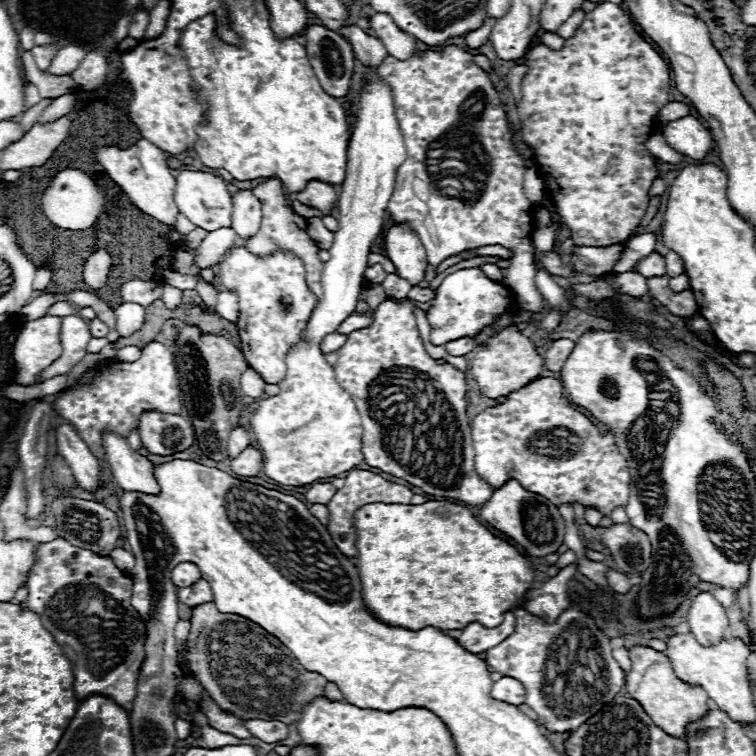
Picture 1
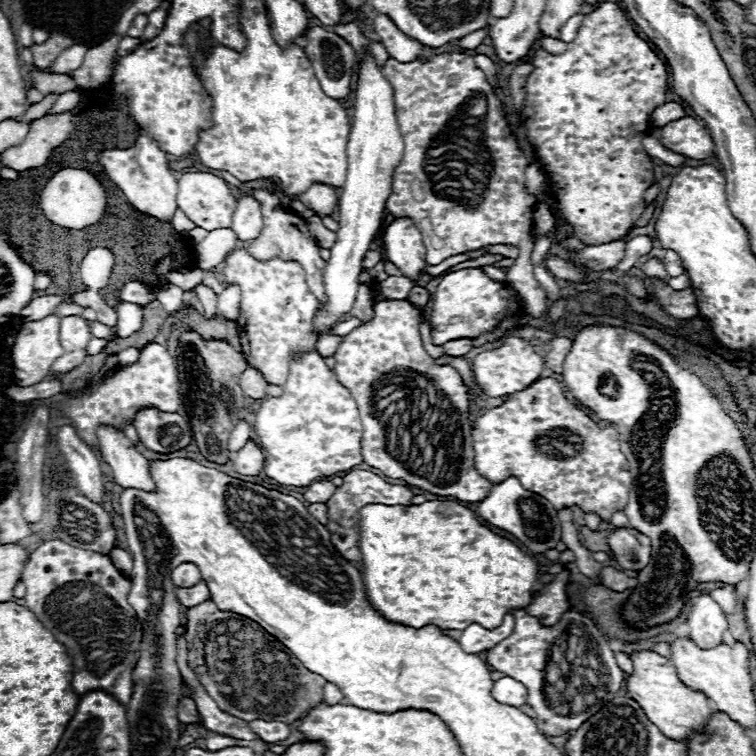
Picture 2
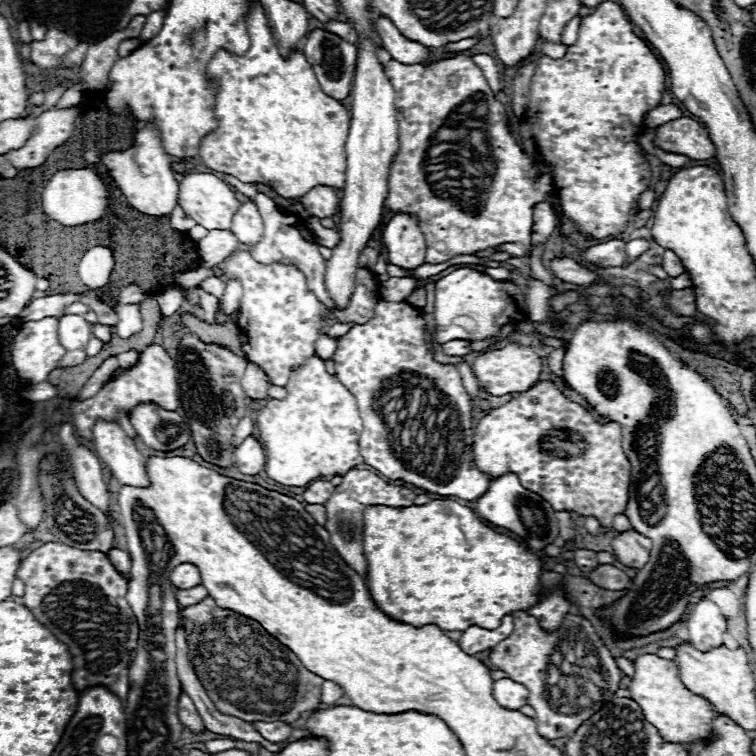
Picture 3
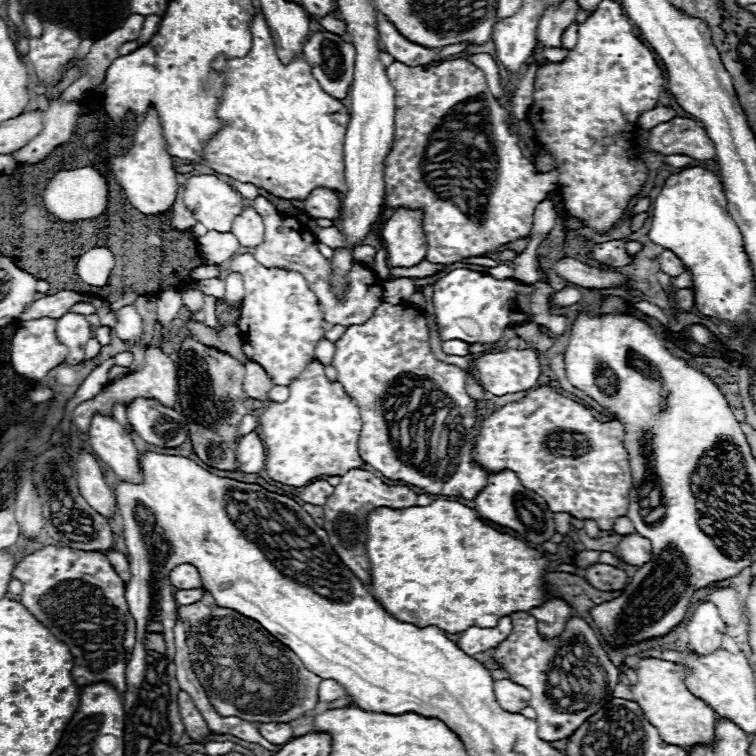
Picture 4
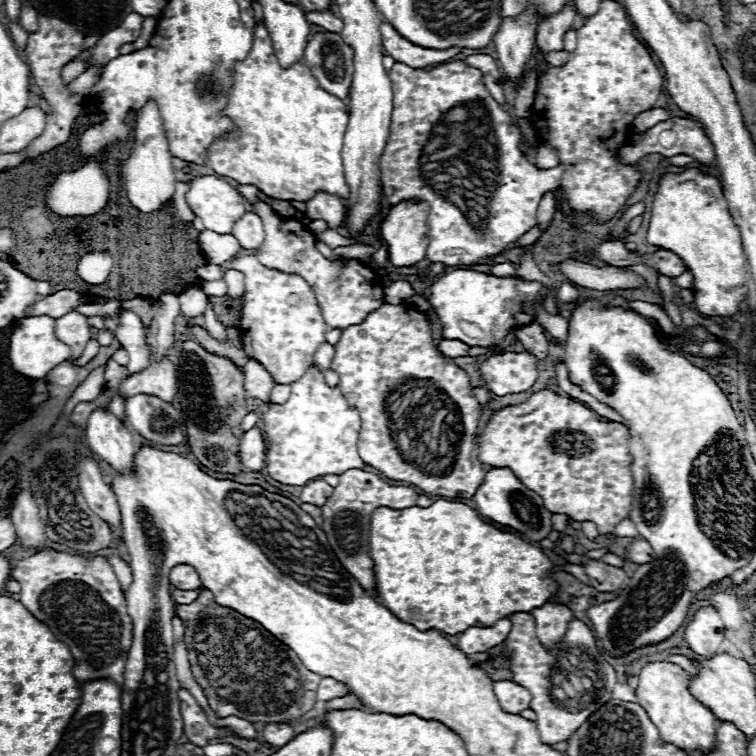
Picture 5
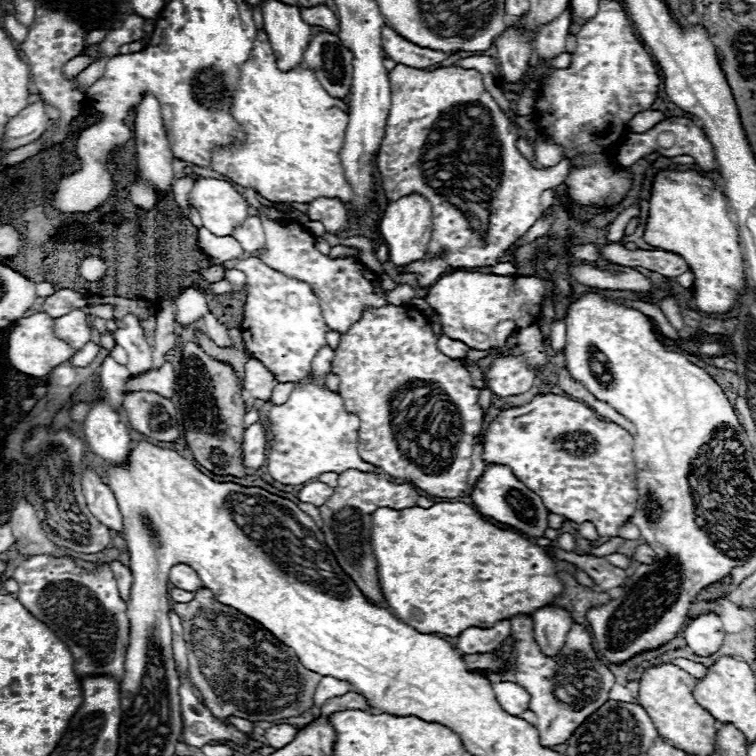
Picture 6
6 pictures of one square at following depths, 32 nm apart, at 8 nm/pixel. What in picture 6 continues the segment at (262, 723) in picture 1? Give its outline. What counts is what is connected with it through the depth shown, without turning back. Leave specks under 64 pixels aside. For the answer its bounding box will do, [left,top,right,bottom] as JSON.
[266,724,296,748]

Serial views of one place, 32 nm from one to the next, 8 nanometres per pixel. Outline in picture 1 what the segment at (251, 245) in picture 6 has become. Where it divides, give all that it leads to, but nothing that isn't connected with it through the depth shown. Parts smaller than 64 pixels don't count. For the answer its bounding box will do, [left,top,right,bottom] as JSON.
[232,188,262,238]

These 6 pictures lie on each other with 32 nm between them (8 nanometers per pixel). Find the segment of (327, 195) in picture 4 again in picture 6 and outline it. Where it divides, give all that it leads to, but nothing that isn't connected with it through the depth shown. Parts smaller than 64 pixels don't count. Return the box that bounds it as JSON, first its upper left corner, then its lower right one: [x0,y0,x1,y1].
[308,196,348,232]

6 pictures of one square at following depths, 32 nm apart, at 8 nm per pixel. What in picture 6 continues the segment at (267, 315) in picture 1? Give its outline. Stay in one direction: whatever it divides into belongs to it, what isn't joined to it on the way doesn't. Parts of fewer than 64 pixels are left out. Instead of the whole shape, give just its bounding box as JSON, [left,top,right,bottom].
[234,256,330,382]

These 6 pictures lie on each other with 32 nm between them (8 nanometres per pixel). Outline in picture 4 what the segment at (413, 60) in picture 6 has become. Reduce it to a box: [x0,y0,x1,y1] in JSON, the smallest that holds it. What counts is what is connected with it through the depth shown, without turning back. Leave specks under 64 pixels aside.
[378,18,470,66]

